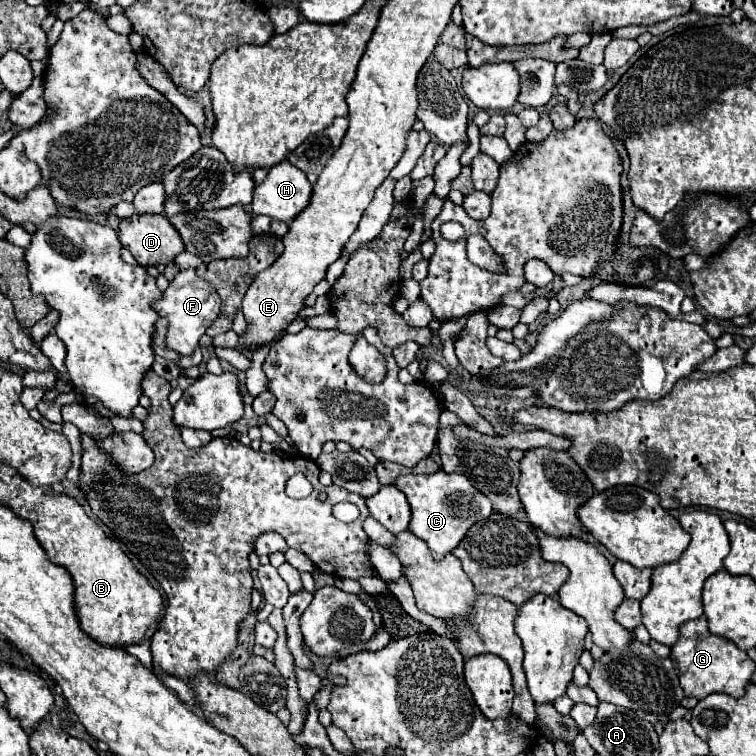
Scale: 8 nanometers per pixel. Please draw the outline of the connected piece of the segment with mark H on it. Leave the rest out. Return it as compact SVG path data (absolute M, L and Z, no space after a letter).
M287 160L269 168L263 184L255 186L251 212L265 214L273 220L291 222L301 210L305 210L311 198L311 182Z

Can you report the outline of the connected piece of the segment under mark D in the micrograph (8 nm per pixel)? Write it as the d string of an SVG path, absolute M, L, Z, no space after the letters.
M133 214L119 222L119 242L139 264L169 264L181 254L183 242L163 214Z

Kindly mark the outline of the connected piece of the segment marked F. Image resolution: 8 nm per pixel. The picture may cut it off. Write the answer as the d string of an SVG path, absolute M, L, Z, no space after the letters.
M187 268L187 270L181 270L175 274L175 278L169 282L163 296L157 302L153 302L151 306L159 316L167 318L167 322L169 322L167 334L165 334L165 344L171 350L179 352L181 356L189 356L199 346L199 338L205 334L207 326L217 318L221 300L217 298L217 292L213 290L213 286L209 286L209 282L197 278L193 268Z

